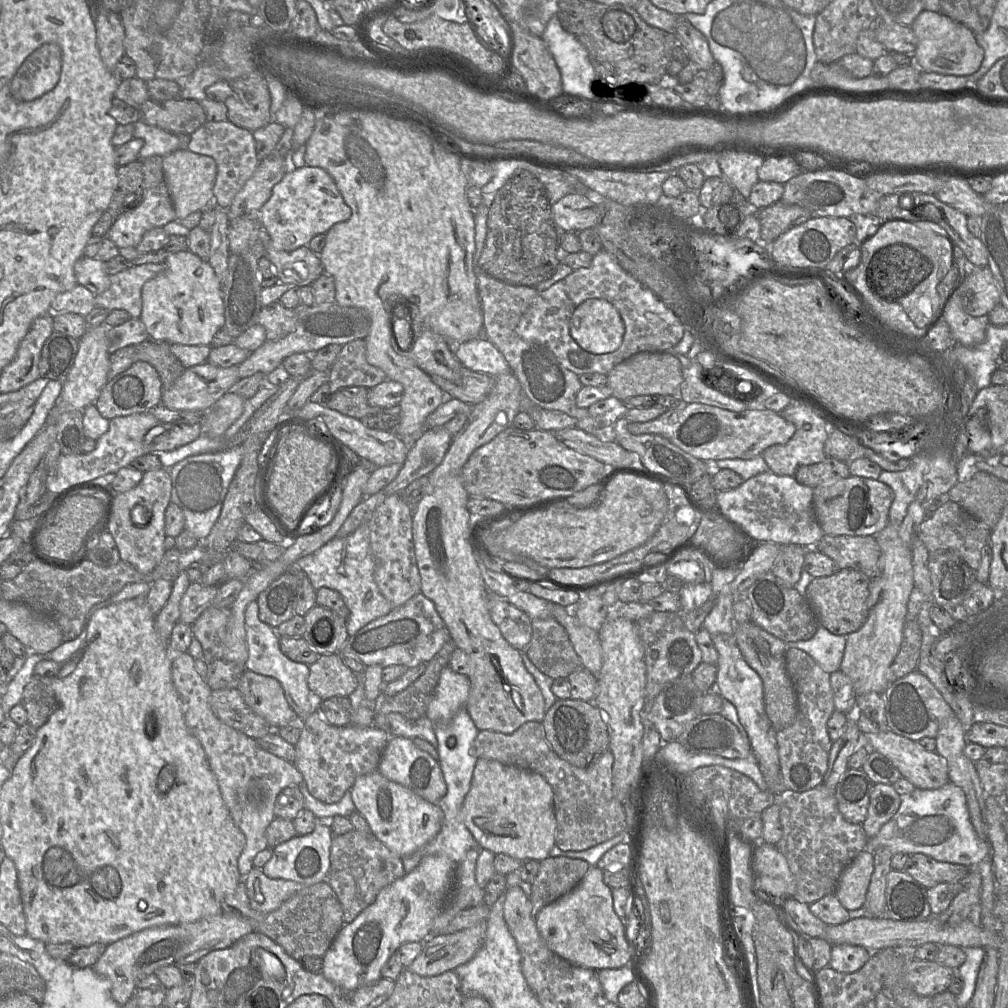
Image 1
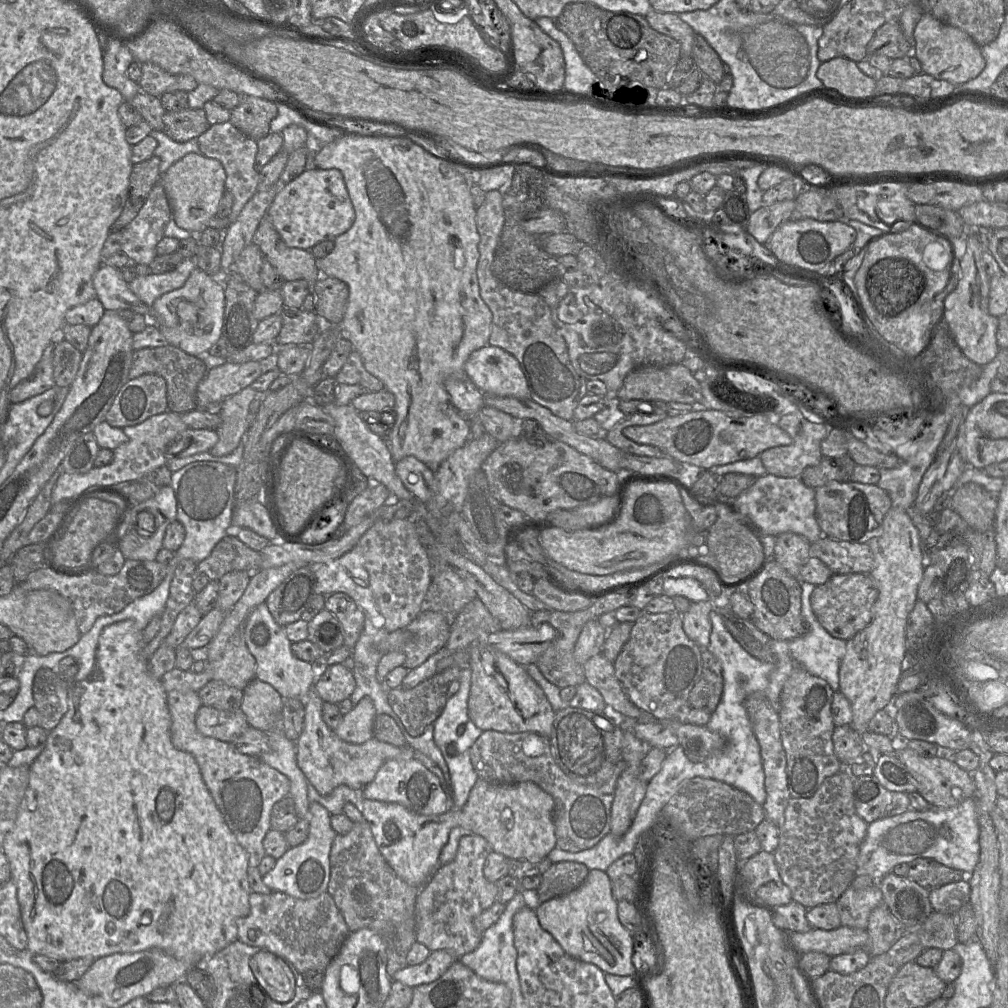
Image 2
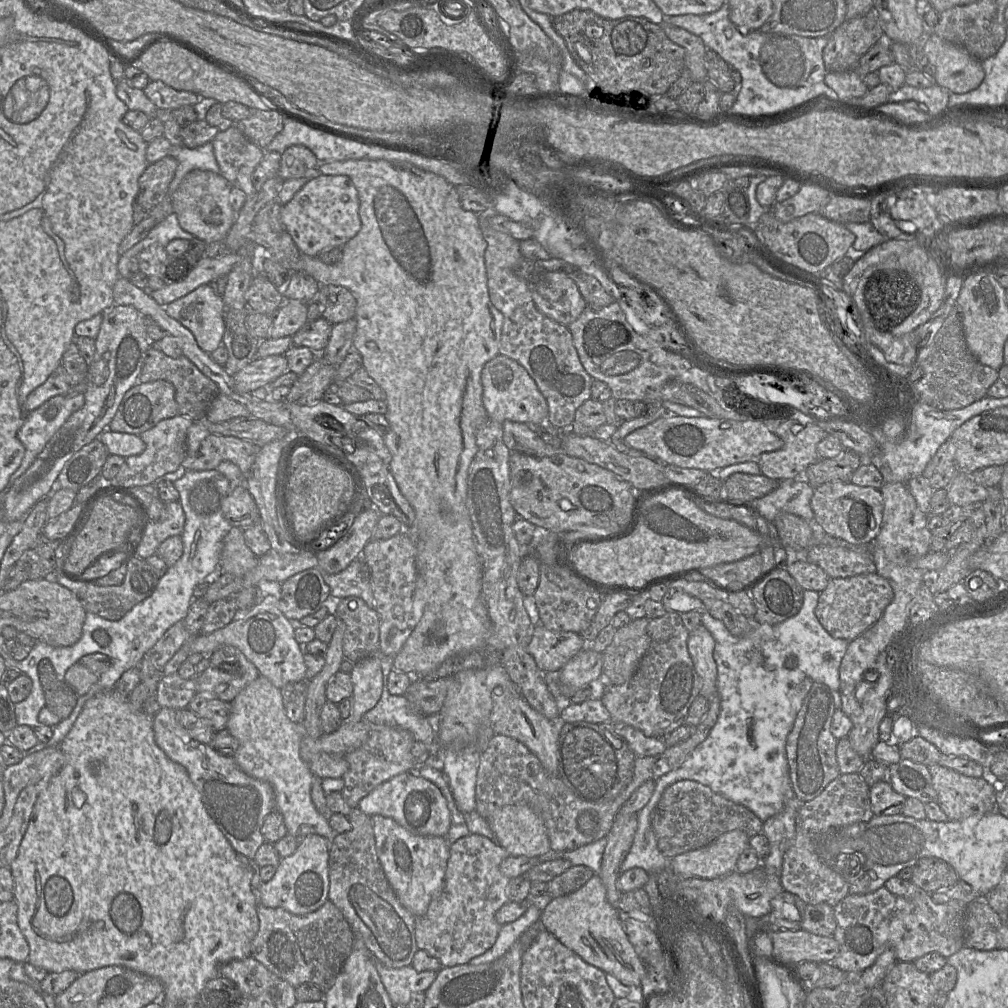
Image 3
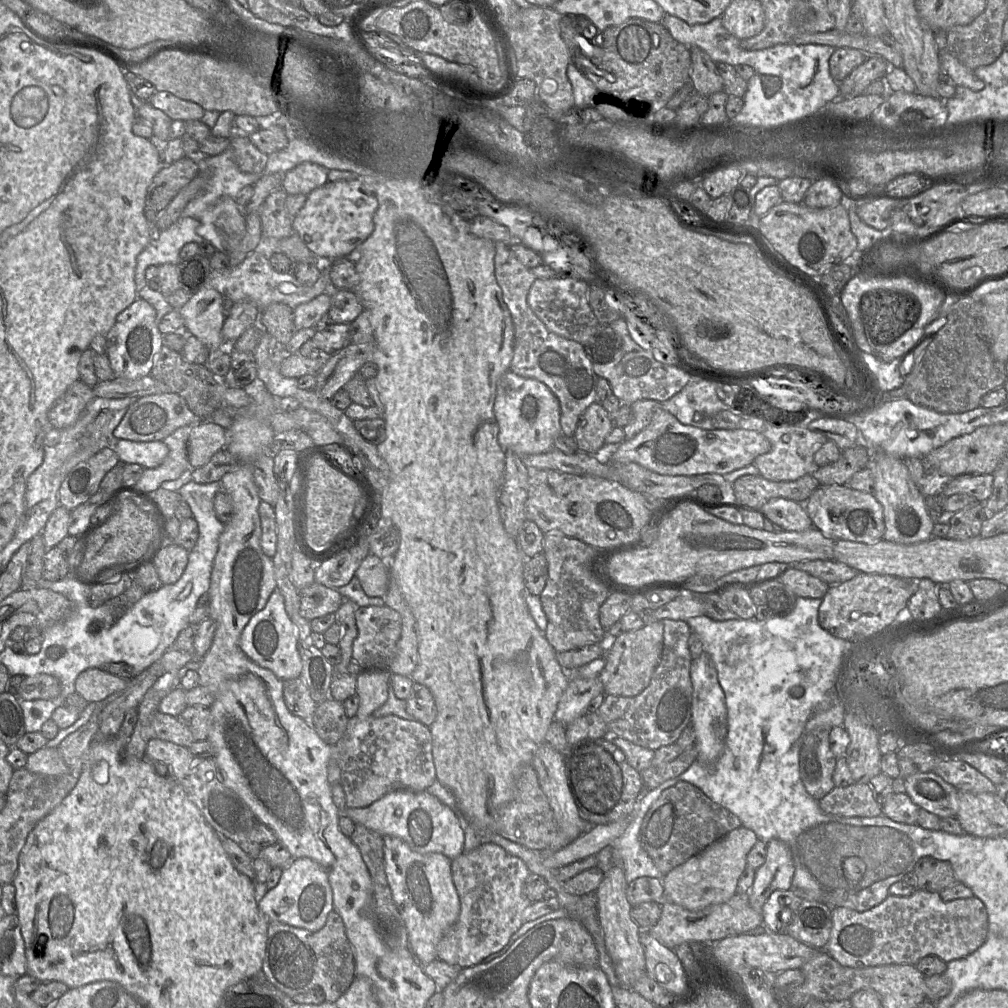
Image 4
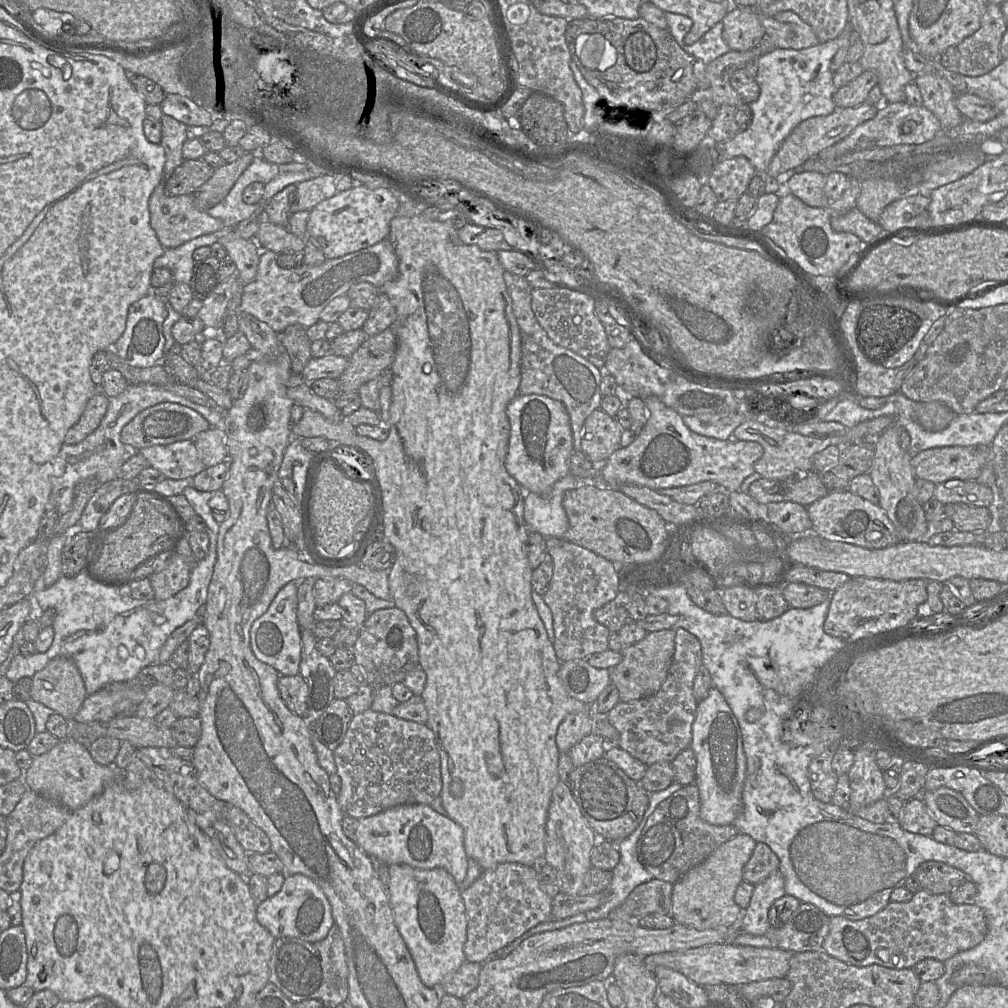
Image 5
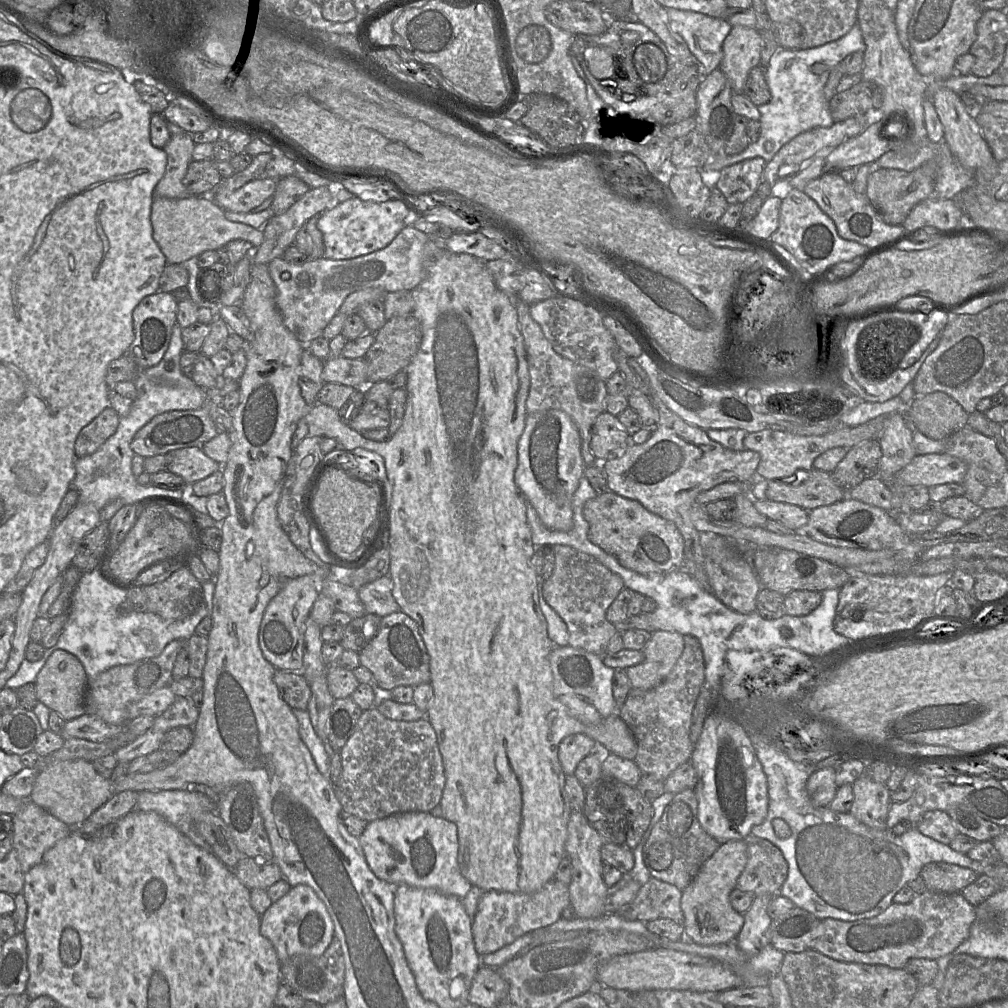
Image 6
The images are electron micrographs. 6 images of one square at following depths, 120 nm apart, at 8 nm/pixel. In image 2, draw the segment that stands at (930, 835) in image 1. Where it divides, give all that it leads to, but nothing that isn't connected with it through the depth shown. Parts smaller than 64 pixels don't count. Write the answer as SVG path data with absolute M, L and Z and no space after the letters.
M968 798L953 808L911 809L896 816L880 818L868 824L855 876L868 875L875 882L880 882L896 865L910 863L917 858L931 858L970 875L980 859L979 831L975 798Z

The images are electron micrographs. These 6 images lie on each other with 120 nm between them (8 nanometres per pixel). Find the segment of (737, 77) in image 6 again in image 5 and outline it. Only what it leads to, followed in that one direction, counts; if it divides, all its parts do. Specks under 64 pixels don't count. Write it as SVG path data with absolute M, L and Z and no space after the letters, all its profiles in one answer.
M737 7L726 14L722 23L722 37L730 50L749 50L765 36L755 7Z

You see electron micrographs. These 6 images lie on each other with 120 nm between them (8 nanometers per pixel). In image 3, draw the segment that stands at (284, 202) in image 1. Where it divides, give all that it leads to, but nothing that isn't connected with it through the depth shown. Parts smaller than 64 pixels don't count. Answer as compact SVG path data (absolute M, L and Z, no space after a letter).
M319 175L317 177L314 177L308 182L293 196L293 198L286 204L281 206L280 211L280 220L291 236L294 244L297 246L297 248L303 253L308 256L318 256L322 251L327 251L332 248L338 247L342 248L350 239L352 239L361 229L361 220L359 216L359 196L358 191L352 182L352 180L345 175Z

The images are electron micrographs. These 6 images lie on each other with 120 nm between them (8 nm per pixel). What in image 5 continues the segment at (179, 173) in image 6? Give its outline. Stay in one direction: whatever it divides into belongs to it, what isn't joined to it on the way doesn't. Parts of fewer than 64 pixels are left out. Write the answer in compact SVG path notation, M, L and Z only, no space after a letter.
M165 114L161 118L160 123L162 126L160 145L165 152L164 180L184 161L182 147L187 140L187 126Z

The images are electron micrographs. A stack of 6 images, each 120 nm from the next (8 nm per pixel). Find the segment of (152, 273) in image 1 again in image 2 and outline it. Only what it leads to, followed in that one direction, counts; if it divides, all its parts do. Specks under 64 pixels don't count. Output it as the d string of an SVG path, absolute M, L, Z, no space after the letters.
M194 258L185 259L172 271L163 274L138 275L132 282L128 283L131 291L136 294L147 306L152 307L154 301L165 293L181 288L192 271L197 268Z

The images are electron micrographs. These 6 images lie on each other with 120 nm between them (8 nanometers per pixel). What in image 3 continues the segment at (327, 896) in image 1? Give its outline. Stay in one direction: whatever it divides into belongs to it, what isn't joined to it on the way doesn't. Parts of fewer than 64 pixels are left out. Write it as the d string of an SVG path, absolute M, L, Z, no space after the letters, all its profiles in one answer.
M329 899L316 911L295 915L283 908L257 906L259 930L252 940L252 956L270 972L287 981L295 988L302 983L319 986L324 994L333 986L342 967L355 947L356 935L339 908Z

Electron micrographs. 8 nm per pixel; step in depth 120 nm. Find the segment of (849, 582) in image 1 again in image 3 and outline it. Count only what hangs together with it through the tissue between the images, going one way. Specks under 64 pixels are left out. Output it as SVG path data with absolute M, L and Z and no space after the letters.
M876 572L831 578L827 587L819 593L815 615L833 638L852 641L878 621L893 595L890 583Z

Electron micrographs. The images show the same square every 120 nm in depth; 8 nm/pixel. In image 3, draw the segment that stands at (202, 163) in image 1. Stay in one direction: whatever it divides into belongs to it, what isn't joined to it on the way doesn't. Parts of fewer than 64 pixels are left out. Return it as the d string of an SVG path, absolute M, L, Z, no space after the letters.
M192 170L186 174L170 195L173 213L177 215L181 228L205 243L223 241L237 214L229 203L231 188L232 185L220 173Z

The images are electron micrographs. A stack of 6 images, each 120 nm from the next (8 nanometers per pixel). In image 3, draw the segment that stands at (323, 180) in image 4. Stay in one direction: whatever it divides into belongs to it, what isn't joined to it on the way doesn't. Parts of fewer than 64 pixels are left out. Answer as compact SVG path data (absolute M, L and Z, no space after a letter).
M290 146L282 153L278 175L282 180L301 177L310 180L321 175L319 163L315 154L307 147Z

